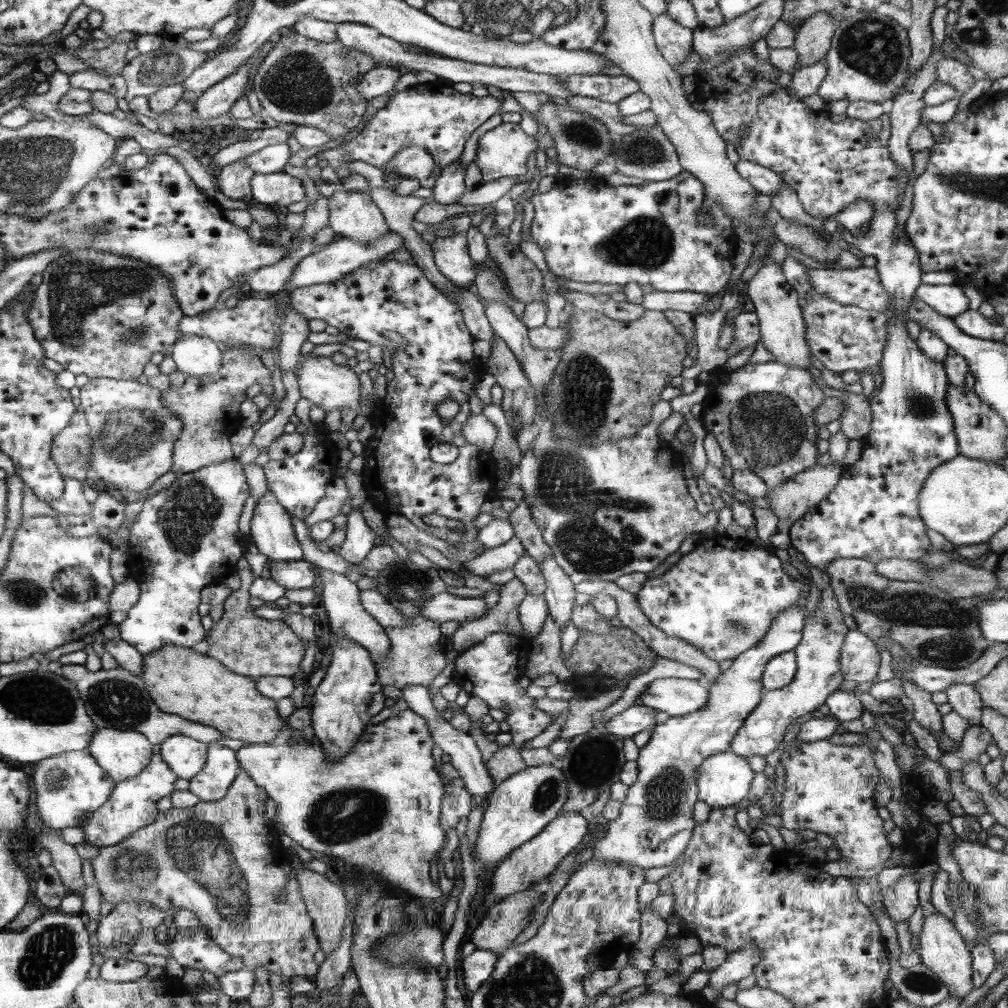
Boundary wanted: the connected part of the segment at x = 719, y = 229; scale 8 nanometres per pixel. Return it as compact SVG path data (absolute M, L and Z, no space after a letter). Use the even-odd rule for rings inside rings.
M683 170L678 176L644 185L612 186L603 178L570 179L556 177L555 186L531 198L534 220L531 238L540 246L546 264L558 277L576 282L627 285L628 282L651 284L660 292L694 291L714 296L730 281L734 268L734 250L739 240L732 227L732 218L720 205L713 207L714 224L699 224L696 211L706 198L702 182Z

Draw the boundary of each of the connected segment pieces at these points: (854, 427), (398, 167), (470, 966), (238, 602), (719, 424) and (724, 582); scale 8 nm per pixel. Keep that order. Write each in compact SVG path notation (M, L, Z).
M851 392L842 398L845 402L845 411L839 418L841 429L850 439L866 438L871 429L872 411L870 400L863 394L856 395Z
M408 145L398 151L383 170L388 172L395 170L402 178L426 182L434 174L434 164L432 156L427 151L416 145Z
M476 949L471 955L462 958L461 961L464 984L470 992L475 993L494 972L498 954Z
M240 558L237 574L242 581L242 587L230 594L230 598L223 603L222 618L208 630L205 637L208 650L205 654L219 659L228 670L247 675L252 680L261 676L293 677L301 670L300 663L306 650L303 640L288 627L285 620L264 620L254 614L254 607L249 604L249 587L255 576L246 558Z
M776 361L747 362L731 371L724 371L723 368L712 370L707 387L709 388L707 397L701 404L703 412L701 420L706 432L711 432L716 437L733 470L752 470L769 488L774 488L789 478L803 473L804 470L818 465L816 462L818 425L815 421L815 412L827 396L808 369Z
M726 534L717 538L705 536L689 554L678 557L663 570L649 575L647 582L636 594L637 605L648 621L666 635L690 642L716 662L735 659L767 637L772 622L782 611L796 604L806 604L810 588L804 582L788 576L784 569L777 556L752 546L752 541L734 540Z

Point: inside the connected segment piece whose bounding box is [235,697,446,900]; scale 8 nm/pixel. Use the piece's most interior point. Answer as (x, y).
(364, 810)

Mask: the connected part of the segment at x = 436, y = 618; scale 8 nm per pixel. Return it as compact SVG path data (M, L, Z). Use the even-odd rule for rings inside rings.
M442 592L420 604L422 618L434 622L468 622L483 618L490 612L484 598L460 598Z

